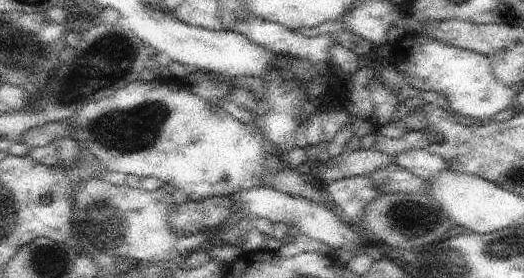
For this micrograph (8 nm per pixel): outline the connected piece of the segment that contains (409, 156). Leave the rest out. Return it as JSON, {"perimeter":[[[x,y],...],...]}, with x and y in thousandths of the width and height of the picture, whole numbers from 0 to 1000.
{"perimeter":[[[781,536],[781,543],[754,561],[750,579],[756,594],[765,594],[769,608],[777,608],[788,629],[796,629],[813,651],[823,651],[826,637],[834,637],[834,622],[857,608],[849,572],[811,536]]]}

